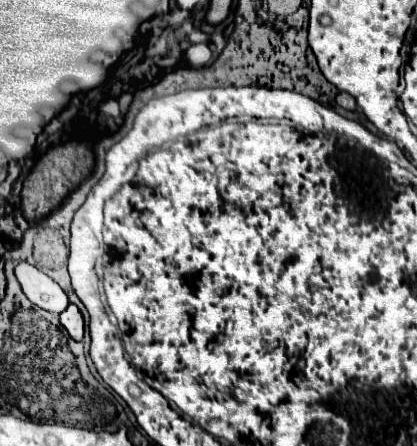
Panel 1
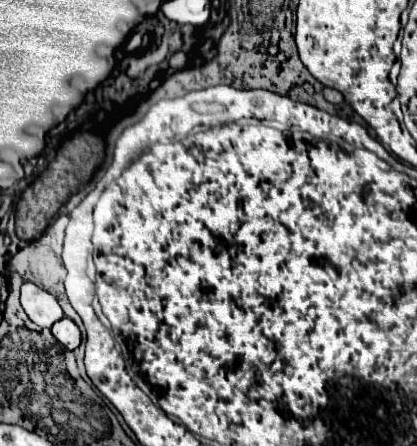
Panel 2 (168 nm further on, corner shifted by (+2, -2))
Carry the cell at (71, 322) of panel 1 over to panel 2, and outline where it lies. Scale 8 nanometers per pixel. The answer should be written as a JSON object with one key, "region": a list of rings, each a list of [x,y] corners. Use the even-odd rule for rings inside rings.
{"region":[[[62,317],[58,323],[54,323],[52,333],[66,349],[76,349],[80,345],[80,329],[70,317]]]}

